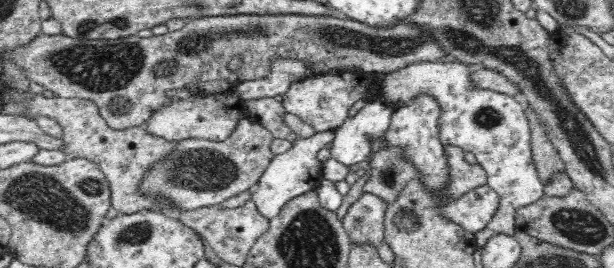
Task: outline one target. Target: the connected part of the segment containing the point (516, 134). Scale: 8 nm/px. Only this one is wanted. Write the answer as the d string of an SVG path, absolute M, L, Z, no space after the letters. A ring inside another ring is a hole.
M459 61L446 62L446 64L438 64L438 62L420 62L412 64L401 70L388 73L383 86L381 88L382 99L392 106L394 110L406 108L411 100L418 96L430 96L436 100L436 106L440 107L440 117L437 121L440 140L444 146L458 147L463 151L472 152L477 162L483 165L487 172L487 185L489 185L499 197L499 204L496 212L492 214L492 218L488 224L485 224L482 230L475 232L476 246L481 248L488 242L488 239L495 238L496 235L506 235L513 237L518 231L518 210L527 207L529 204L536 203L545 196L545 185L540 181L536 167L534 166L531 155L531 131L525 111L520 103L514 97L506 93L492 91L491 89L482 89L478 85L474 85L472 74L468 70L468 66Z

